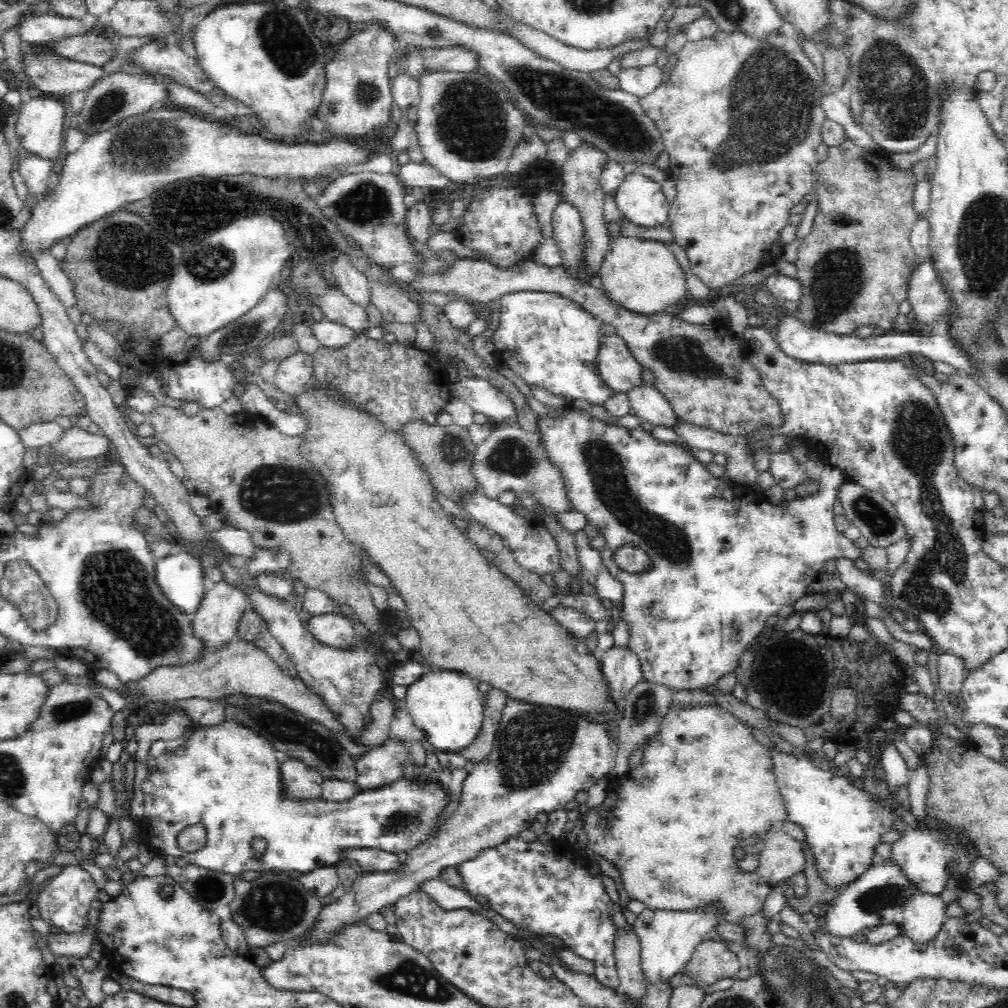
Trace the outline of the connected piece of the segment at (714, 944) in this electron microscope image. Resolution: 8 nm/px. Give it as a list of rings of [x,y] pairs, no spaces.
[[[707,939],[698,944],[684,971],[694,980],[711,985],[723,978],[733,977],[740,968],[736,953],[724,942]]]

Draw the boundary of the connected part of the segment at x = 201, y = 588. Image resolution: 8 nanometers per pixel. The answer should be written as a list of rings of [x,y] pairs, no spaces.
[[[186,551],[156,559],[156,582],[162,593],[190,619],[205,598],[205,575],[201,561]]]

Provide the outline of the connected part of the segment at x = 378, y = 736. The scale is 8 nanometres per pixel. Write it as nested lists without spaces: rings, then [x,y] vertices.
[[[380,698],[374,701],[370,710],[371,720],[366,722],[366,732],[360,734],[360,742],[363,746],[380,746],[391,738],[391,722],[394,716],[394,702],[388,698]]]

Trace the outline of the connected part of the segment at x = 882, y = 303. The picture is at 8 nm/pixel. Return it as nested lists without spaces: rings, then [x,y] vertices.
[[[850,139],[830,147],[828,157],[819,163],[818,180],[814,184],[818,208],[807,237],[797,248],[797,280],[802,295],[793,316],[814,330],[850,336],[861,326],[894,331],[899,315],[898,306],[908,299],[910,278],[916,266],[911,235],[917,214],[912,206],[913,190],[917,182],[908,170],[876,172],[868,164],[870,152],[858,148]]]

